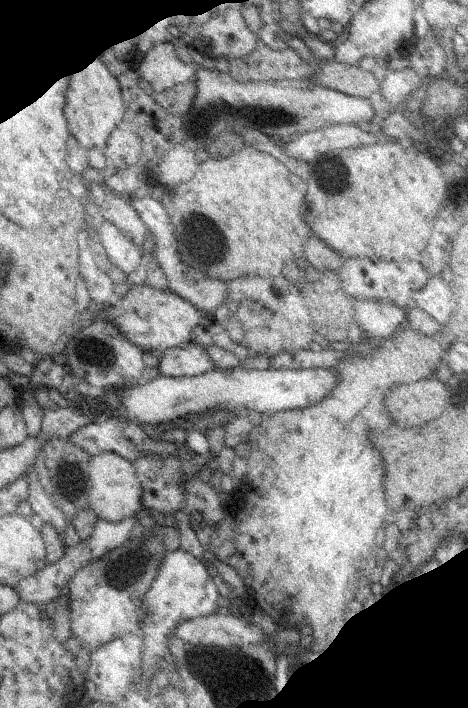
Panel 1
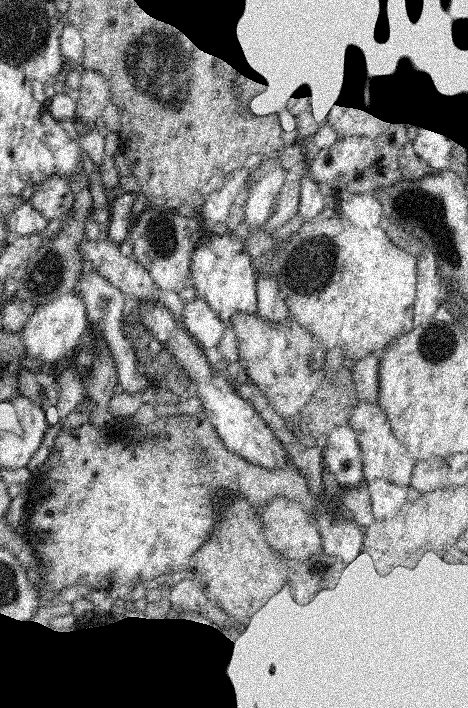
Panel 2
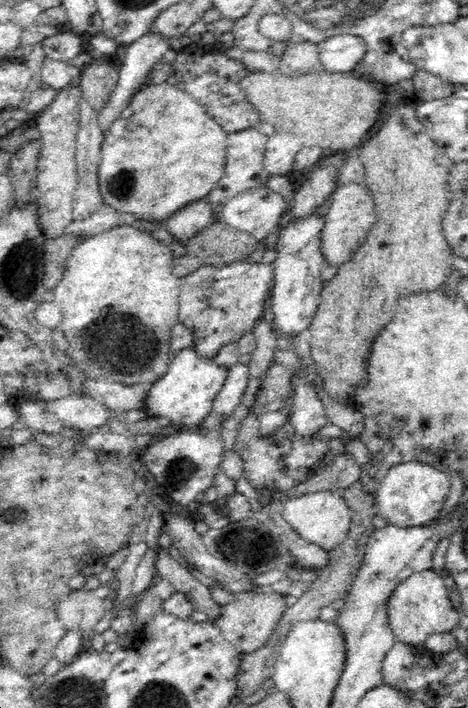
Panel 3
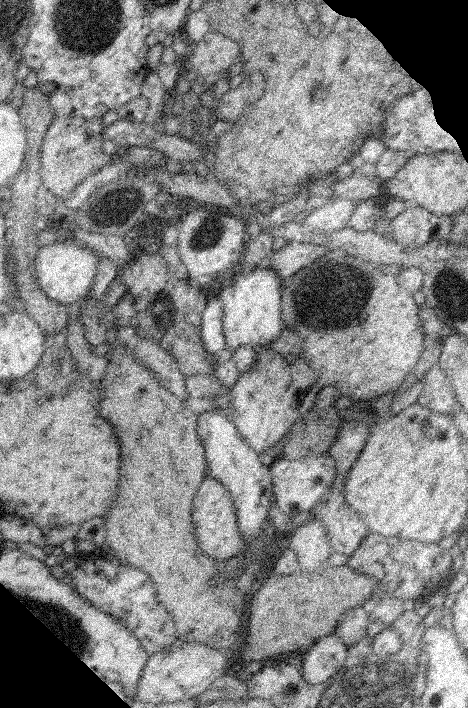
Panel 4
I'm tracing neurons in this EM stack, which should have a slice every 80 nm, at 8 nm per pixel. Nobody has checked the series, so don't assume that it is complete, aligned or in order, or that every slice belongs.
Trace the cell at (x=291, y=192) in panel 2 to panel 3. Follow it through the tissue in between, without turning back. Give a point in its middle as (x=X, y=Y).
(x=122, y=397)

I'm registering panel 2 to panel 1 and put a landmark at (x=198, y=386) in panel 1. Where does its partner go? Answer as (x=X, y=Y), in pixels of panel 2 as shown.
(x=188, y=341)

